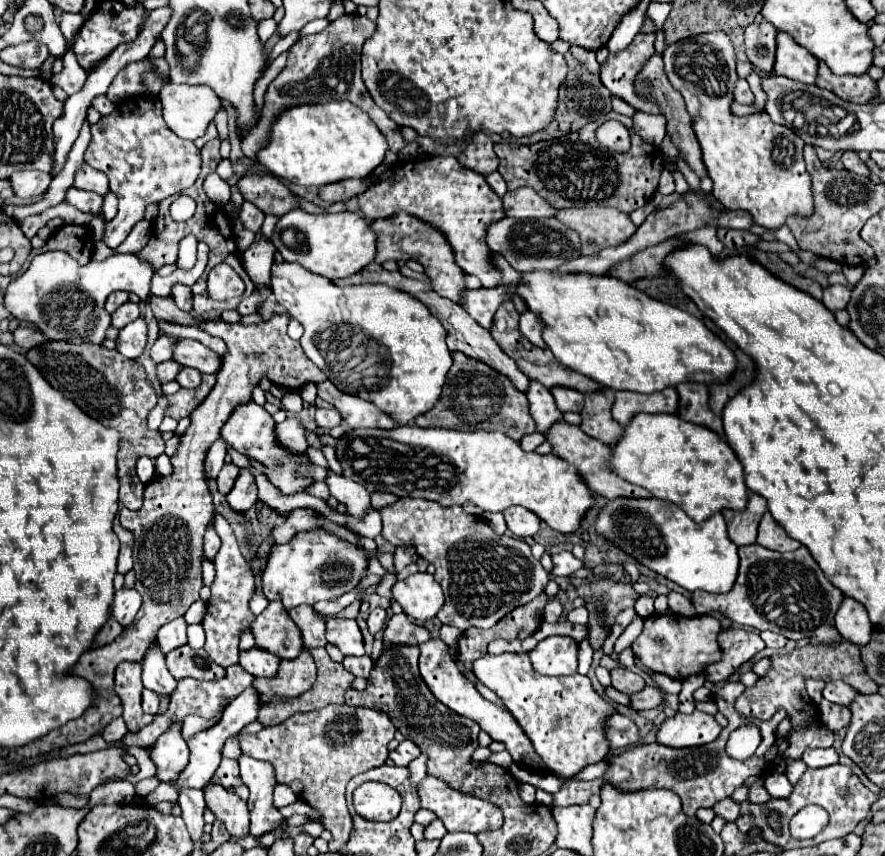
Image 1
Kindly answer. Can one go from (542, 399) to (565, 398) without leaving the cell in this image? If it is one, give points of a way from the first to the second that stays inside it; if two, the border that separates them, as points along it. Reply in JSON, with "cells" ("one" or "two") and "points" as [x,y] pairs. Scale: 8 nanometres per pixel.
{"cells":"two","points":[[551,390],[552,395],[555,399],[555,404],[563,414]]}

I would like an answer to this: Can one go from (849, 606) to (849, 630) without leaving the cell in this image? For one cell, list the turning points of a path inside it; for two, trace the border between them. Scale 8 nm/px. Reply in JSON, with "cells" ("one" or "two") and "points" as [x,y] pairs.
{"cells":"one","points":[[847,617]]}

